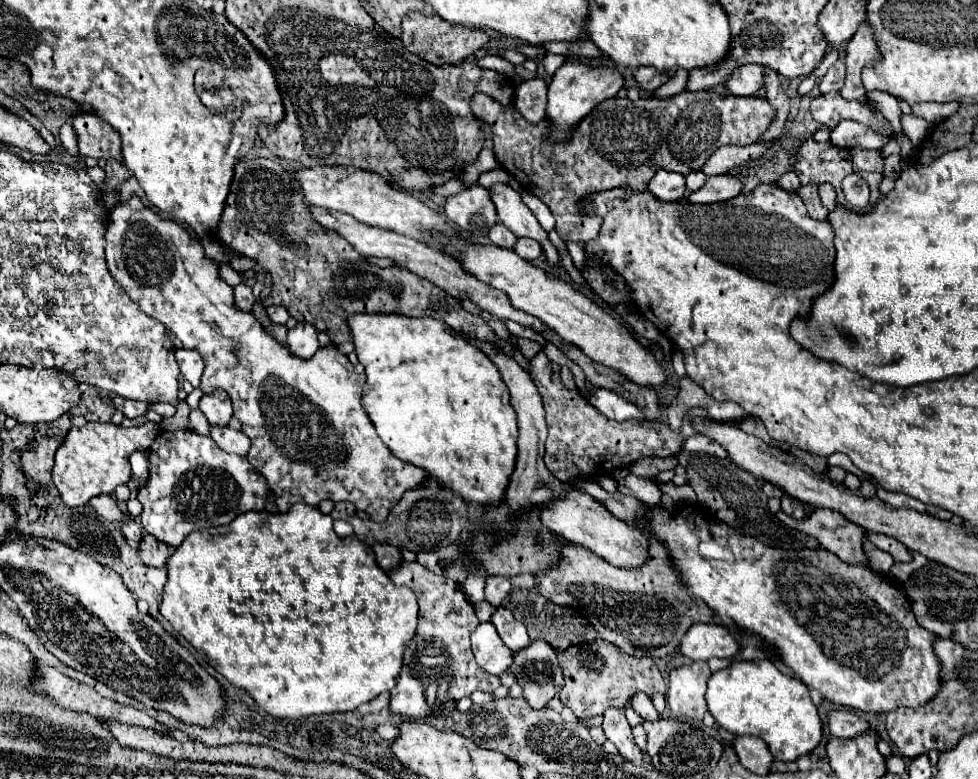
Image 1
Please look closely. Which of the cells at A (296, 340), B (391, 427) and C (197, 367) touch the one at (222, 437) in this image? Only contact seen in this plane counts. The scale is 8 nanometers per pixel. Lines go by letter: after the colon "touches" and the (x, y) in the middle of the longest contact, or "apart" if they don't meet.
A: apart
B: apart
C: apart

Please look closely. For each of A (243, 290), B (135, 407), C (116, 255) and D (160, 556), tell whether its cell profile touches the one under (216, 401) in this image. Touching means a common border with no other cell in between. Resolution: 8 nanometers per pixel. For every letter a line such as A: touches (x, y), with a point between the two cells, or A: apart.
A: apart
B: apart
C: touches (228, 397)
D: apart

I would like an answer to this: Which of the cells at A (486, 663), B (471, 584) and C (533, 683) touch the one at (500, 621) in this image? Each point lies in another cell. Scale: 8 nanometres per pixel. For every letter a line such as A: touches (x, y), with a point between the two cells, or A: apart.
A: touches (501, 637)
B: apart
C: touches (523, 647)

